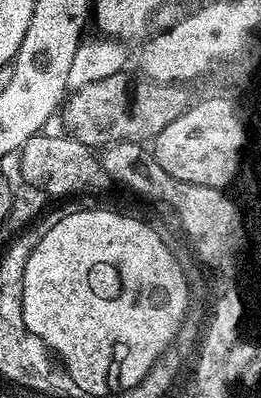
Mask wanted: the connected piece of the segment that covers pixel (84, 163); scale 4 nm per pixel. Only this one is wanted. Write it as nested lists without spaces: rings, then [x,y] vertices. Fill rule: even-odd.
[[[40,134],[30,136],[22,146],[22,156],[23,161],[19,164],[20,170],[23,171],[22,183],[37,186],[42,192],[46,192],[48,197],[75,196],[78,192],[103,192],[109,187],[105,170],[99,165],[99,156],[92,149],[74,140],[70,135],[45,136]]]

